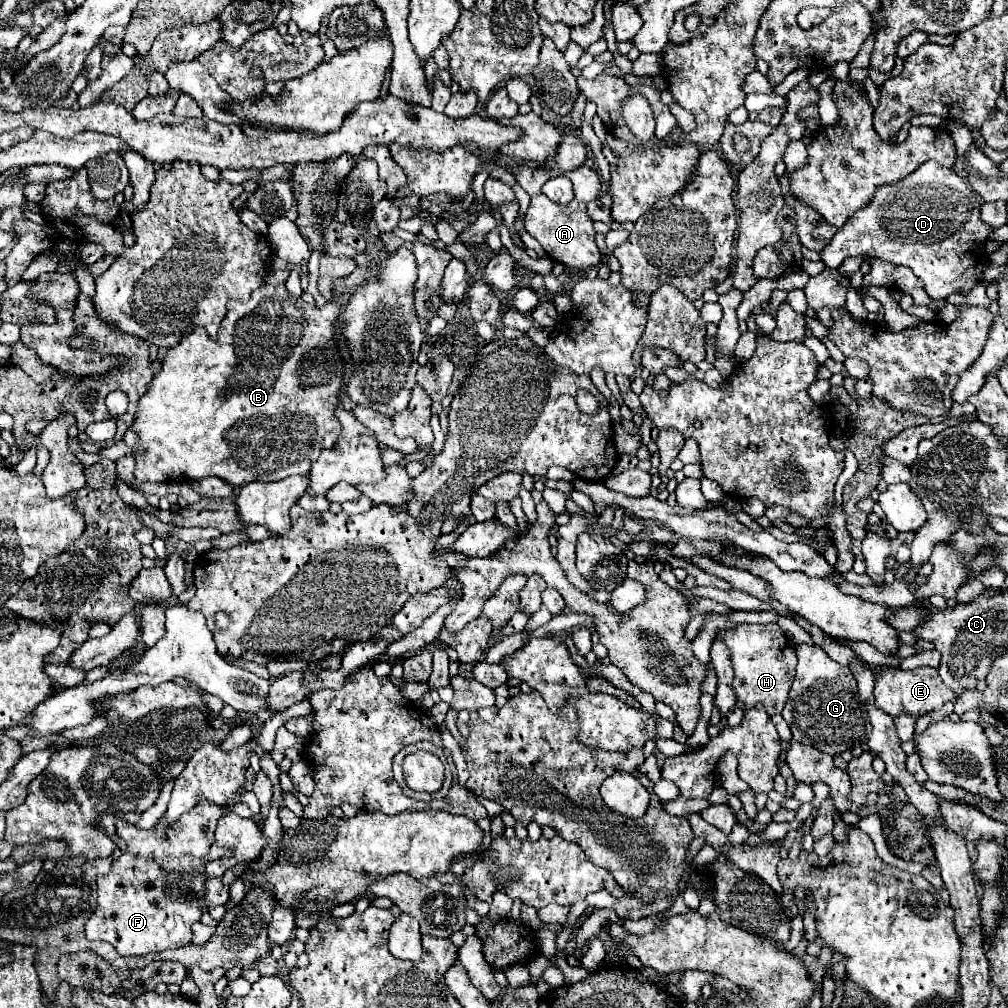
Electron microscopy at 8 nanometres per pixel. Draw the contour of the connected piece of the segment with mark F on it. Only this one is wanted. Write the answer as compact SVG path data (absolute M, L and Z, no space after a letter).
M200 800L190 812L180 816L172 826L168 826L162 818L154 828L142 830L122 818L116 818L116 832L126 842L126 852L112 862L112 870L106 876L98 878L98 906L90 920L86 922L86 938L88 940L104 940L110 942L120 956L146 956L154 952L164 952L168 948L186 946L192 942L192 924L208 912L208 904L204 902L206 894L206 862L210 858L230 856L228 848L222 848L214 842L216 822L226 816L226 808L218 804L210 804L210 800Z

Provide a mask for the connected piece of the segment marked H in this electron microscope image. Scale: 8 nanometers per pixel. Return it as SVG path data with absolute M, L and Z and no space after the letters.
M738 624L734 628L720 628L716 638L730 650L734 666L732 686L744 710L764 704L768 716L780 714L788 700L796 668L796 648L786 632L778 624Z

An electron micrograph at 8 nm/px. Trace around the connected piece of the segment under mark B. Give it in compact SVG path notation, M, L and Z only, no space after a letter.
M264 284L258 290L252 292L250 300L238 302L230 300L228 302L228 314L220 326L218 340L210 340L208 332L204 328L196 328L190 336L182 338L178 346L174 346L168 356L162 362L162 370L154 376L148 392L140 398L138 402L138 412L136 420L132 424L132 430L140 434L140 444L134 448L134 454L140 454L142 450L146 452L144 458L136 458L136 470L134 476L138 480L150 480L150 482L166 482L166 480L198 480L206 476L218 476L224 482L232 486L244 486L248 482L276 482L282 478L288 478L292 474L306 474L310 472L312 460L320 456L322 450L332 448L340 436L340 422L336 418L336 406L340 392L344 388L344 374L346 374L346 362L344 356L338 348L338 332L336 332L336 320L342 312L342 306L336 300L326 302L322 308L314 304L306 304L302 298L292 296L286 290L286 284Z

